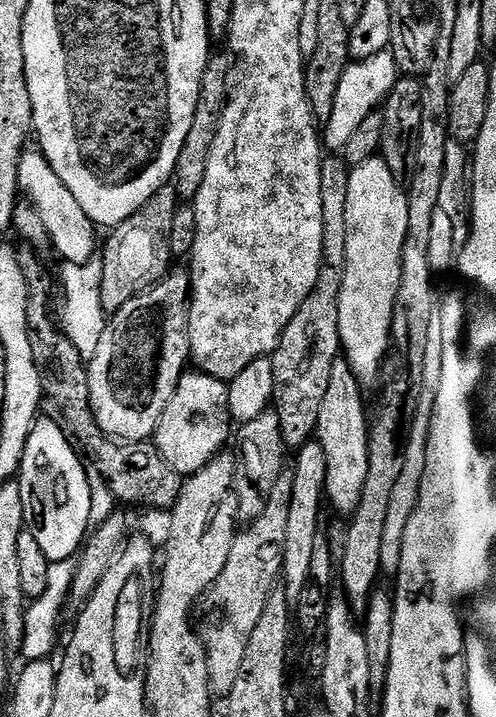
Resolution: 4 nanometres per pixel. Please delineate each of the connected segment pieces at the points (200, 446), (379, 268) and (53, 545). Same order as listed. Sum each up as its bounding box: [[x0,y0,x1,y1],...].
[[154,370,230,477],[336,154,408,377],[18,419,92,562]]

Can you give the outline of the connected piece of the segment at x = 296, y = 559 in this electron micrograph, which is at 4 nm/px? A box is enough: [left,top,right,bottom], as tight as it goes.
[282,442,326,598]

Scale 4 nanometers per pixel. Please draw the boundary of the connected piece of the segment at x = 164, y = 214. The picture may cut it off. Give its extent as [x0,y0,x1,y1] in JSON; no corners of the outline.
[99,187,178,313]

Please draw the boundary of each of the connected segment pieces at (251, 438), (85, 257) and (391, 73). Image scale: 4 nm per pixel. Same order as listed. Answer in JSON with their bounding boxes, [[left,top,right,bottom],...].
[[234,411,286,522],[19,150,97,264],[322,50,398,150]]

